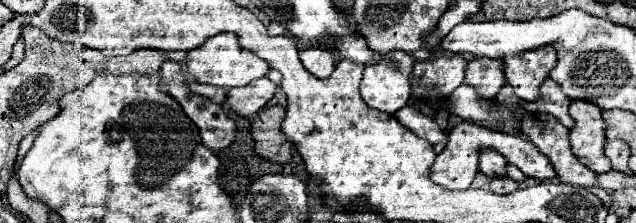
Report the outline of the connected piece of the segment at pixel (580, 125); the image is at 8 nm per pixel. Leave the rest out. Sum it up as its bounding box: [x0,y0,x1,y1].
[569,101,609,173]

